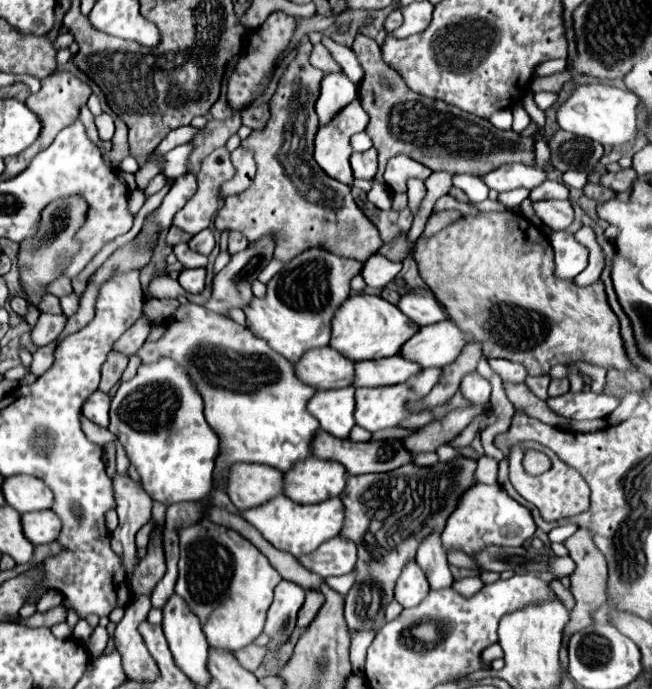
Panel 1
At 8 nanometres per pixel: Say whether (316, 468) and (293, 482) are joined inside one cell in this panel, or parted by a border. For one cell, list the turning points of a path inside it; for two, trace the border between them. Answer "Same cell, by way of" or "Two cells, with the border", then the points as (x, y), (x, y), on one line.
Same cell, by way of (308, 473)

